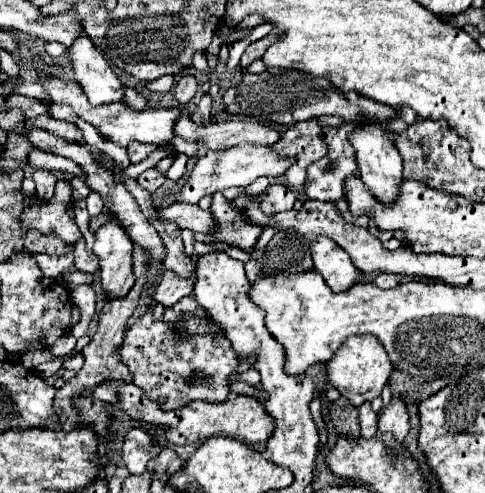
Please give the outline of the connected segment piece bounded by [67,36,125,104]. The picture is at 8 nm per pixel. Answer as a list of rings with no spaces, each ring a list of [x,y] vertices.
[[[79,36],[71,50],[71,68],[91,104],[111,104],[125,100],[125,86],[113,72],[111,64],[93,46],[87,36]]]

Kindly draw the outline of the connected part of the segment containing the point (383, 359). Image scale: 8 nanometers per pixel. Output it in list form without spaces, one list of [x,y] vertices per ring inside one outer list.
[[[349,336],[343,346],[333,354],[333,358],[327,362],[327,380],[353,404],[361,406],[367,400],[373,400],[381,394],[383,386],[387,384],[389,376],[393,372],[391,360],[383,348],[383,344],[371,336]]]

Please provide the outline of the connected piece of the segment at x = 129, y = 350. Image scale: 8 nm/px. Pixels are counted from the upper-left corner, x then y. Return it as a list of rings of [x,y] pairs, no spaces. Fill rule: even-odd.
[[[191,296],[179,300],[175,306],[167,308],[165,318],[161,322],[153,320],[153,314],[151,314],[153,306],[155,306],[155,302],[139,318],[139,322],[135,322],[125,332],[125,342],[119,348],[123,364],[127,364],[129,372],[133,374],[133,382],[139,388],[145,390],[145,394],[147,394],[149,400],[159,402],[161,408],[177,408],[177,406],[185,406],[185,404],[189,404],[193,400],[205,400],[205,402],[223,402],[223,400],[227,400],[229,398],[229,378],[227,376],[233,374],[235,364],[237,364],[237,354],[231,348],[229,340],[223,334],[205,334],[205,336],[191,336],[191,334],[187,334],[183,320],[179,320],[179,314],[181,312],[191,312],[197,318],[201,314],[205,314],[205,310]]]

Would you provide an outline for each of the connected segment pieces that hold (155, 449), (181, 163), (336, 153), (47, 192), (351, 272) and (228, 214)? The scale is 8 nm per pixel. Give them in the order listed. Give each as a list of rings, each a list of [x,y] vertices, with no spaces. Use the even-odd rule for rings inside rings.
[[[131,428],[123,440],[123,462],[131,474],[143,474],[147,470],[147,462],[161,452],[161,446],[151,440],[139,428]]]
[[[178,154],[175,162],[173,162],[171,168],[166,172],[166,177],[174,181],[179,180],[185,174],[187,161],[188,157],[185,154]]]
[[[345,122],[339,128],[325,128],[323,140],[329,148],[327,156],[307,166],[305,178],[305,196],[309,200],[337,202],[343,198],[343,180],[357,172],[355,152],[349,144],[349,132],[357,124]]]
[[[35,170],[33,172],[33,180],[37,184],[37,196],[41,200],[51,200],[53,192],[55,192],[55,184],[57,184],[57,174],[51,170]]]
[[[317,238],[309,244],[315,270],[325,278],[325,282],[331,286],[333,292],[345,292],[351,288],[361,274],[347,252],[339,248],[329,238]]]
[[[223,194],[213,196],[211,210],[215,212],[215,220],[219,220],[219,232],[215,234],[215,238],[229,246],[237,246],[251,252],[263,228],[255,228],[253,224],[243,224],[243,216],[239,216],[239,212],[231,208],[231,202]]]

